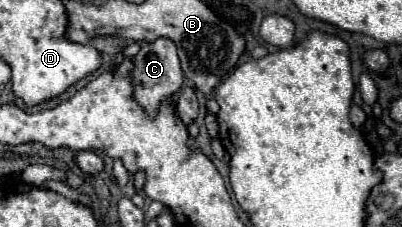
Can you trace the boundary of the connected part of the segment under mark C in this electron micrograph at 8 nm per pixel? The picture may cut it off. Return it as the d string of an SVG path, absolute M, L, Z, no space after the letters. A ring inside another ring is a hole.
M156 39L152 43L142 43L140 51L132 57L134 69L130 71L130 79L134 81L134 99L140 107L144 107L150 119L156 117L164 99L170 99L184 81L184 73L180 69L180 59L176 53L176 45L170 39Z

